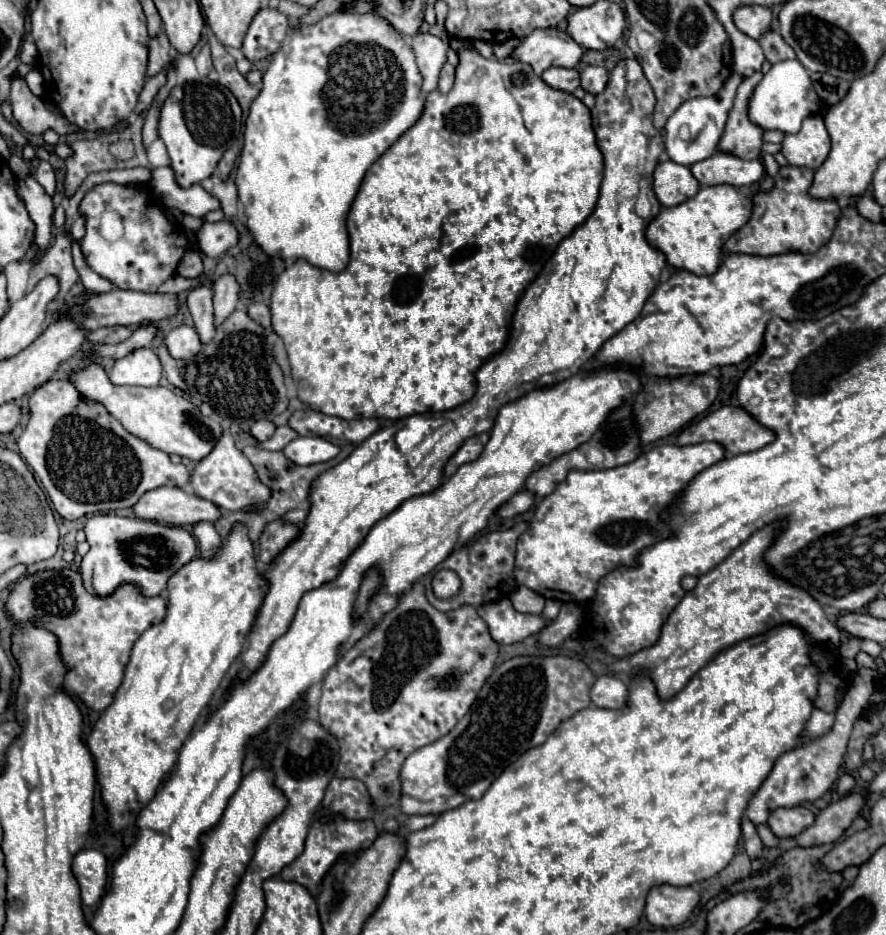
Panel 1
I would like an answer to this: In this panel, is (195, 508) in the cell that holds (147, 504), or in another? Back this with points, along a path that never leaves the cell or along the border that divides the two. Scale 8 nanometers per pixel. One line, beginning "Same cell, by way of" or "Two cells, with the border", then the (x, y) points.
Same cell, by way of (171, 511)

